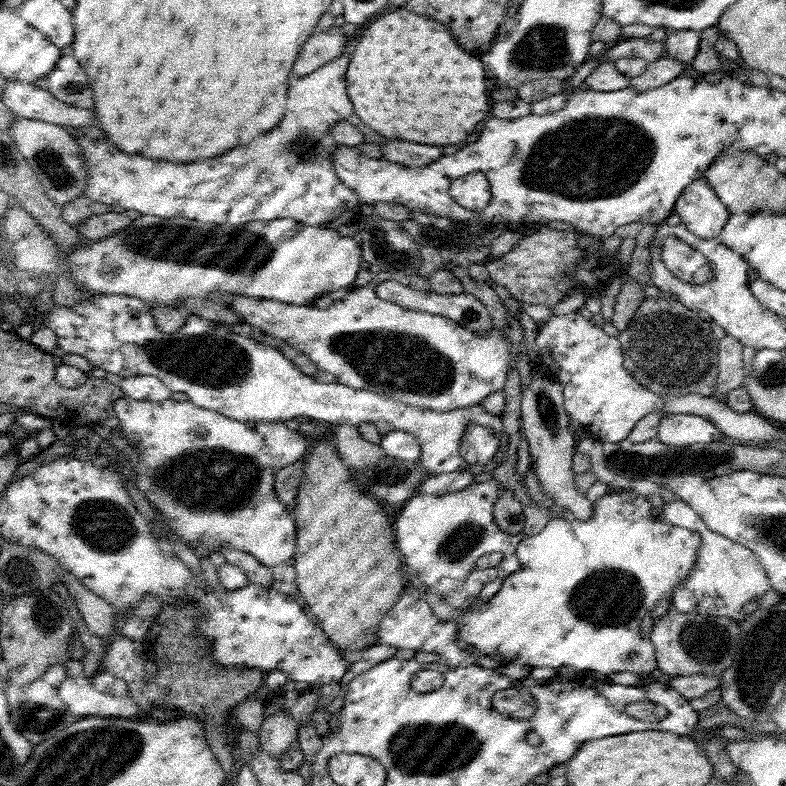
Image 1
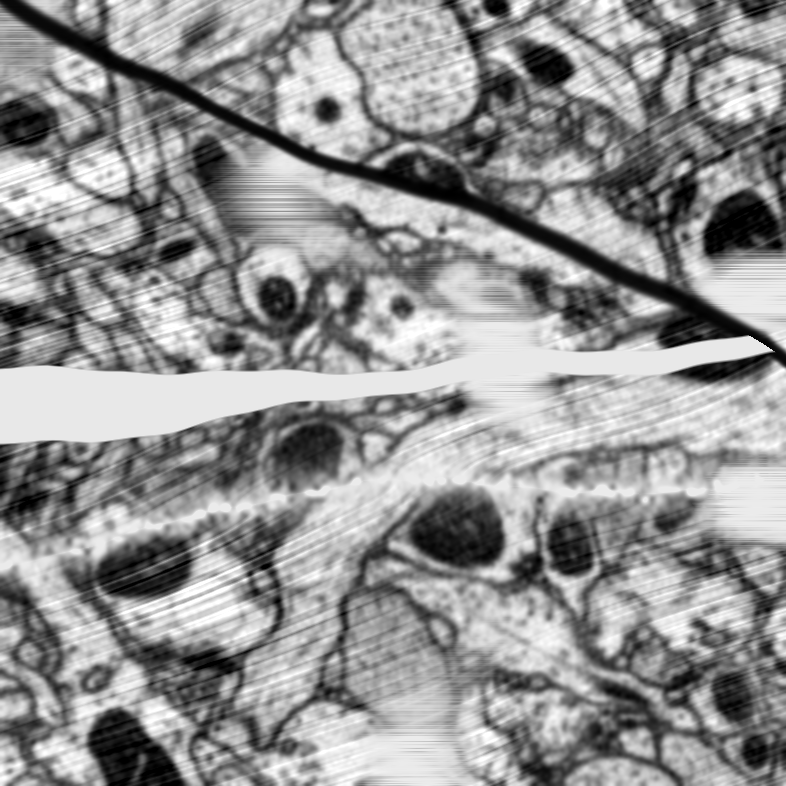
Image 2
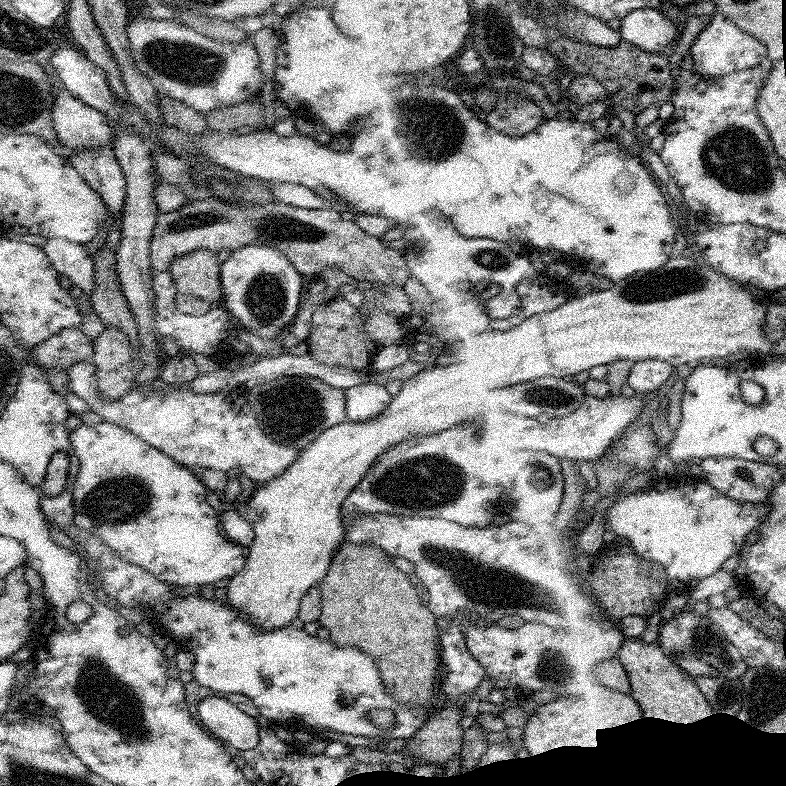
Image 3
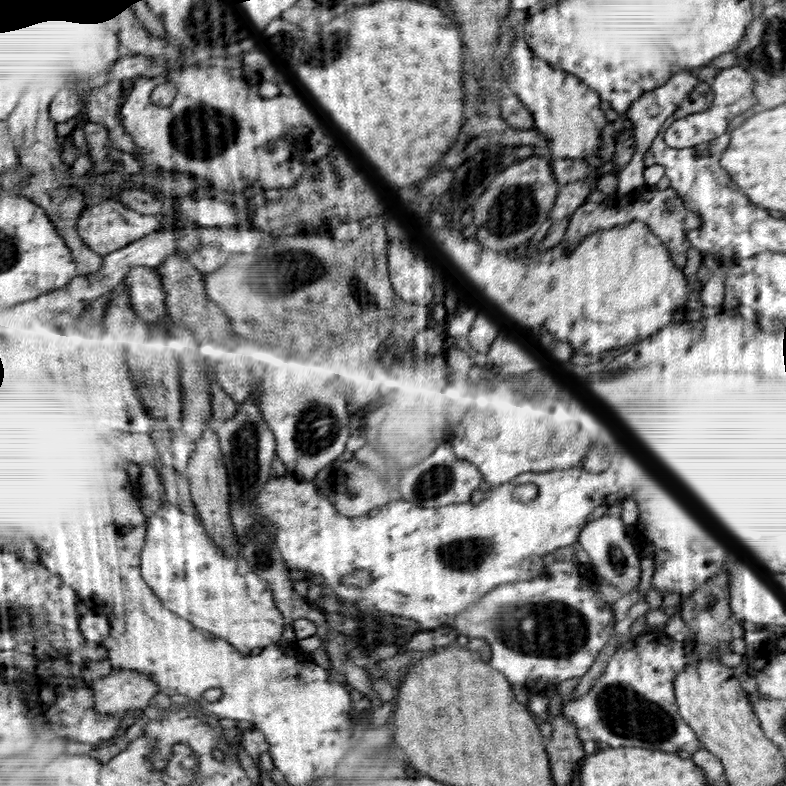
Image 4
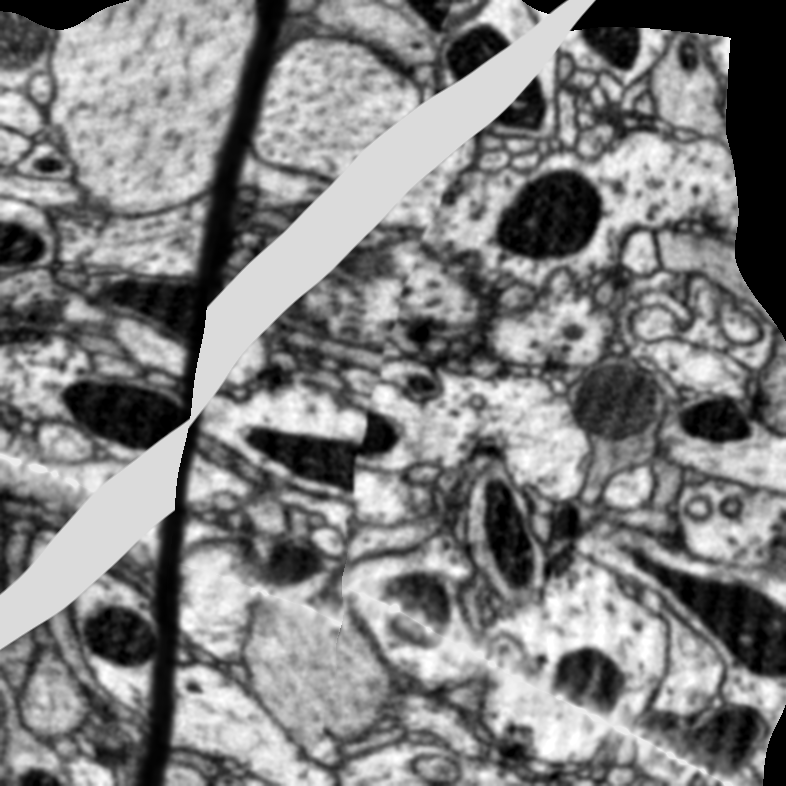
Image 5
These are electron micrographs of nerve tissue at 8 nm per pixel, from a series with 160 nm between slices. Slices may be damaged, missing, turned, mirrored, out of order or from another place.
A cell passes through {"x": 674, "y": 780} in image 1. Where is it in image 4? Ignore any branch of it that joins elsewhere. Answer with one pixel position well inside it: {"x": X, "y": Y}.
{"x": 629, "y": 784}

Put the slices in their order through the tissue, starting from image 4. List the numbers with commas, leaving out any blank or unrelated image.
4, 3, 2, 5, 1

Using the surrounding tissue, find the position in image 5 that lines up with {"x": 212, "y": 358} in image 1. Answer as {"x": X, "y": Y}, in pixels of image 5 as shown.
{"x": 144, "y": 413}

